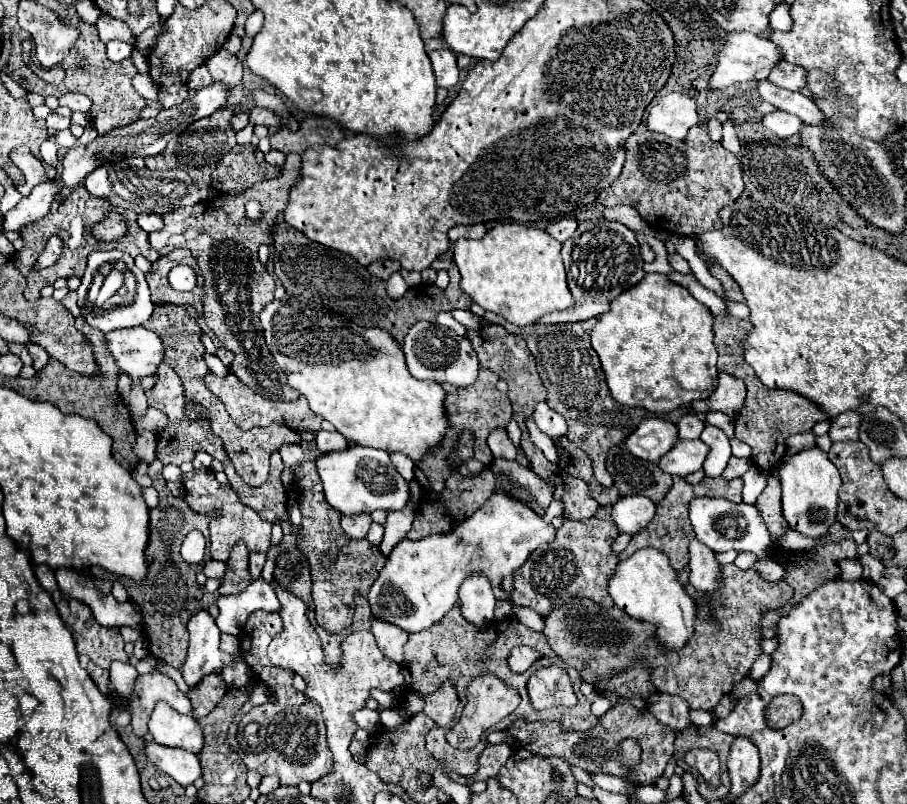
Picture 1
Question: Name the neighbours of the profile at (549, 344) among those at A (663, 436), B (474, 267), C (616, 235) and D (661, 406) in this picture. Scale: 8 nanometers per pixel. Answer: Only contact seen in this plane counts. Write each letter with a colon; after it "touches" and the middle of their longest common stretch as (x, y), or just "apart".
A: touches (635, 429)
B: touches (508, 320)
C: touches (566, 322)
D: touches (605, 375)

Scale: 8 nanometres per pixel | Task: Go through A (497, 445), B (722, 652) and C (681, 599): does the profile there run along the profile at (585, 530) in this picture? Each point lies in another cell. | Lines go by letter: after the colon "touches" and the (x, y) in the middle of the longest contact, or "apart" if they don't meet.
A: apart
B: touches (578, 597)
C: touches (607, 585)

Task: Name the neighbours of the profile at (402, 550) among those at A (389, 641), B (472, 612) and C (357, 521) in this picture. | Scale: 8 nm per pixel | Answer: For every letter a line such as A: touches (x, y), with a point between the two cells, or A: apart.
A: touches (391, 622)
B: touches (471, 575)
C: apart

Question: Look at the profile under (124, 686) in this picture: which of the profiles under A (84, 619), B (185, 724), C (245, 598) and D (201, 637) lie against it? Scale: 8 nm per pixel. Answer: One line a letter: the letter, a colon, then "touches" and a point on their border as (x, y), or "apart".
A: touches (117, 660)
B: apart
C: apart
D: apart

